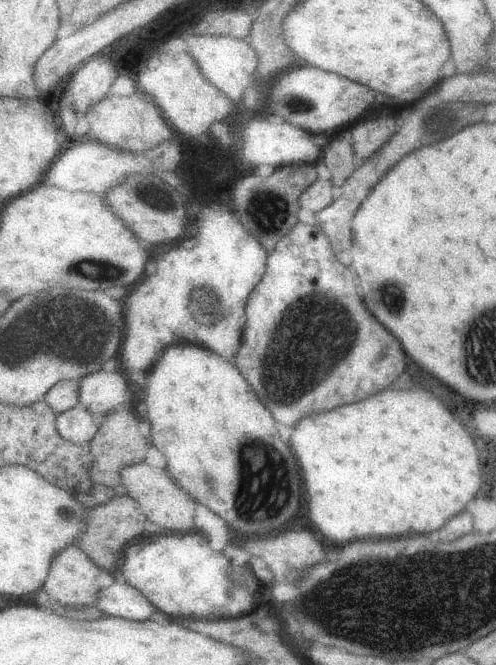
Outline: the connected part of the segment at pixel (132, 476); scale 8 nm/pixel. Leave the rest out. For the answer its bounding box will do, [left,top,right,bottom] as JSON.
[123,464,197,532]

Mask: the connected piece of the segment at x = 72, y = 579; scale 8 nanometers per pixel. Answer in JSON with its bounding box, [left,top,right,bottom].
[45,546,101,608]

